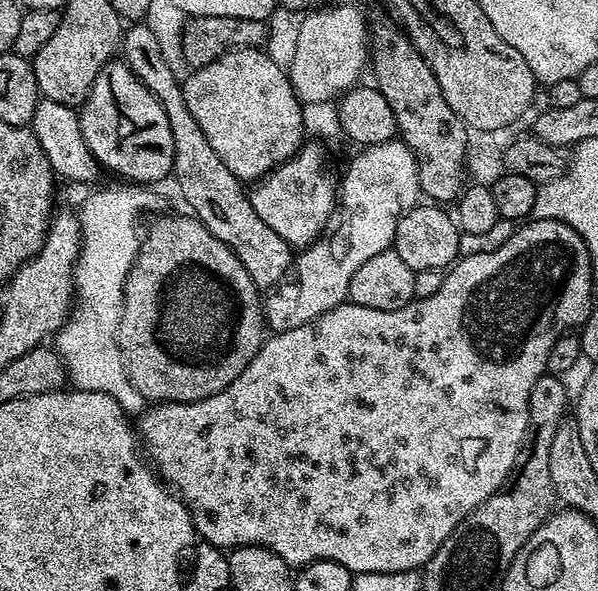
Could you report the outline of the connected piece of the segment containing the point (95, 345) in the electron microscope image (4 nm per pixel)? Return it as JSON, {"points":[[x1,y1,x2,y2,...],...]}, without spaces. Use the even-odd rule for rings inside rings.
{"points":[[147,186,123,187,127,188,103,188,84,202,83,209,78,209,83,243,73,269,77,303,63,327,55,333,53,347,67,369,67,380,75,383,72,385,78,391,109,394,124,412,139,414,144,411,145,401,127,376,117,329,123,314,123,287,141,243,139,215,142,212,158,213,163,200]]}

